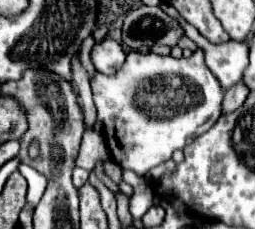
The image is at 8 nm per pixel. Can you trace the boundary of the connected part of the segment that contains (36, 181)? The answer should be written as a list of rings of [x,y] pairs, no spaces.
[[[24,163],[18,165],[18,171],[20,171],[20,173],[26,177],[26,181],[28,181],[26,203],[32,205],[32,207],[36,207],[38,201],[40,201],[40,197],[42,197],[42,193],[44,193],[44,189],[46,189],[46,179],[44,179],[42,173],[38,173],[36,169],[32,169],[30,165],[24,165]]]

